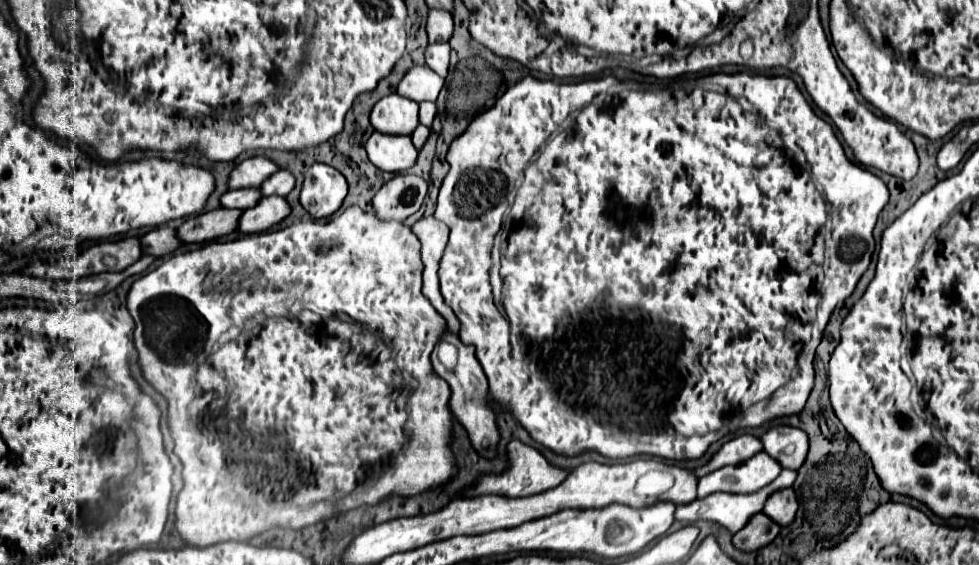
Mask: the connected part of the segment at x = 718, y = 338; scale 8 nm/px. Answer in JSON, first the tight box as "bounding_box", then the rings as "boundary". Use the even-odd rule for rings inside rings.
{"bounding_box":[435,71,889,460],"boundary":[[[741,71],[731,74],[731,77],[713,75],[717,77],[715,85],[719,85],[719,79],[721,79],[719,91],[707,91],[707,85],[705,85],[709,83],[707,77],[701,81],[679,81],[677,79],[677,81],[671,81],[669,87],[665,87],[667,91],[665,95],[649,95],[645,91],[638,91],[641,87],[636,81],[619,81],[613,75],[608,75],[605,79],[585,79],[581,83],[555,83],[555,81],[539,81],[535,77],[525,77],[513,87],[509,87],[505,95],[499,97],[499,101],[489,111],[475,117],[469,123],[467,131],[449,145],[447,161],[451,169],[447,177],[443,179],[443,185],[437,197],[437,209],[435,209],[435,219],[443,221],[445,225],[451,225],[449,243],[445,247],[445,253],[439,265],[441,293],[445,297],[445,303],[453,309],[453,313],[461,321],[461,331],[459,331],[461,339],[475,345],[475,355],[487,375],[489,391],[493,399],[497,399],[501,407],[511,407],[515,419],[541,445],[557,453],[563,453],[563,455],[577,455],[583,449],[593,449],[611,459],[621,459],[621,457],[629,457],[637,453],[655,455],[655,458],[665,460],[697,459],[707,451],[707,447],[713,441],[721,439],[723,435],[735,429],[743,429],[743,427],[759,427],[761,423],[771,421],[775,417],[783,417],[789,413],[793,415],[801,411],[801,407],[805,405],[805,399],[809,397],[809,391],[814,386],[813,362],[816,348],[824,336],[824,330],[833,311],[853,293],[857,281],[861,279],[861,275],[867,271],[871,263],[871,255],[875,251],[875,241],[873,241],[871,231],[875,227],[875,221],[881,209],[889,201],[889,191],[879,177],[875,177],[867,169],[861,169],[861,165],[851,163],[845,157],[843,147],[837,141],[831,125],[813,113],[813,109],[809,107],[809,103],[805,101],[805,97],[799,93],[797,85],[791,79],[757,75],[762,74],[761,72],[750,74],[748,71]],[[559,125],[561,125],[561,133],[545,149],[541,149],[537,159],[533,159],[539,147],[543,145],[543,141],[549,139],[549,135]],[[785,139],[795,141],[805,151],[813,177],[821,183],[825,197],[829,205],[833,207],[831,209],[833,211],[833,235],[837,235],[837,243],[833,243],[833,255],[823,255],[825,253],[823,227],[825,227],[825,217],[827,217],[823,197],[819,197],[817,189],[813,187],[811,175],[801,161],[799,161],[799,173],[797,173],[795,155],[785,145],[787,143]],[[521,175],[523,175],[523,183],[517,189],[515,183]],[[571,181],[577,183],[577,187],[571,187],[569,185]],[[511,186],[517,190],[517,197],[509,213],[511,231],[503,239],[503,245],[501,245],[501,251],[503,251],[503,257],[501,257],[503,309],[507,313],[505,315],[507,319],[505,319],[493,303],[493,291],[489,283],[489,255],[493,247],[493,235],[497,235],[497,217],[503,217],[503,211],[508,203],[507,189],[511,189]],[[819,235],[823,235],[823,245],[817,243]],[[793,290],[795,292],[799,290],[799,299],[795,297],[795,303],[789,305],[789,299],[793,299]],[[509,319],[519,323],[521,333],[517,341],[525,357],[519,357],[519,355],[515,357],[513,353]],[[811,325],[812,336],[809,339]]]}

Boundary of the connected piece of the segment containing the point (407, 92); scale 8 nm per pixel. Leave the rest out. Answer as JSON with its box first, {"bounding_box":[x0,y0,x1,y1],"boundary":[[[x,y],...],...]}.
{"bounding_box":[397,65,445,103],"boundary":[[[417,65],[417,67],[407,69],[407,73],[397,85],[397,93],[417,103],[435,101],[443,83],[445,79],[439,77],[433,69],[429,69],[427,65]]]}

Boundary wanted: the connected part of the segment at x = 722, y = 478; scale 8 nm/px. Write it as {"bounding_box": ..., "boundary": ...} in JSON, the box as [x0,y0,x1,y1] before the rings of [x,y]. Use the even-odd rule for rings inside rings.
{"bounding_box":[697,451,781,499],"boundary":[[[765,451],[753,455],[737,467],[721,467],[697,483],[697,499],[703,499],[711,493],[755,493],[761,487],[769,485],[781,471],[781,465],[771,459]]]}

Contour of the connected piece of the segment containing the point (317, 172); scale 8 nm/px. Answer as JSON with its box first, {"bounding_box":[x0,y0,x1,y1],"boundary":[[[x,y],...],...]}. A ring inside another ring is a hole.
{"bounding_box":[299,163,347,219],"boundary":[[[315,163],[305,169],[299,201],[313,219],[325,219],[333,215],[347,195],[345,177],[325,163]]]}

